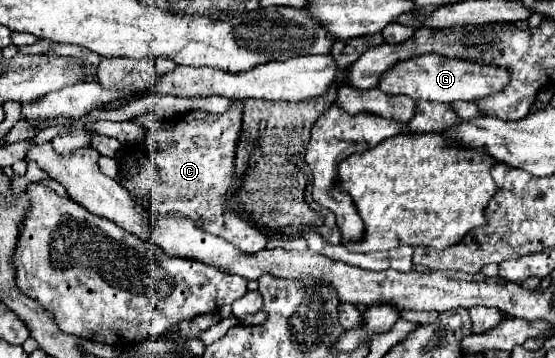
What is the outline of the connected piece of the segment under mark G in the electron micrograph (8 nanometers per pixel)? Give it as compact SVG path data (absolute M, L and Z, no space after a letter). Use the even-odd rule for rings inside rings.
M435 53L413 57L409 61L401 61L401 65L389 69L385 77L381 77L379 89L389 95L407 95L425 101L437 101L437 103L453 103L453 101L477 101L483 97L489 97L497 91L503 91L511 79L511 73L507 67L497 65L483 65L463 59L447 59Z

